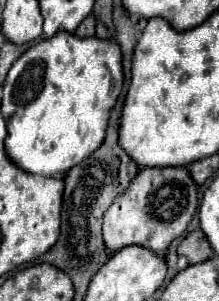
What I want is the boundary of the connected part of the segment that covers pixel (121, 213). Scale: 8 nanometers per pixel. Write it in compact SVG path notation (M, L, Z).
M142 168L130 182L128 190L118 194L108 212L104 214L104 242L108 252L116 252L124 246L138 244L166 254L172 240L182 236L198 208L198 186L192 182L188 168Z

